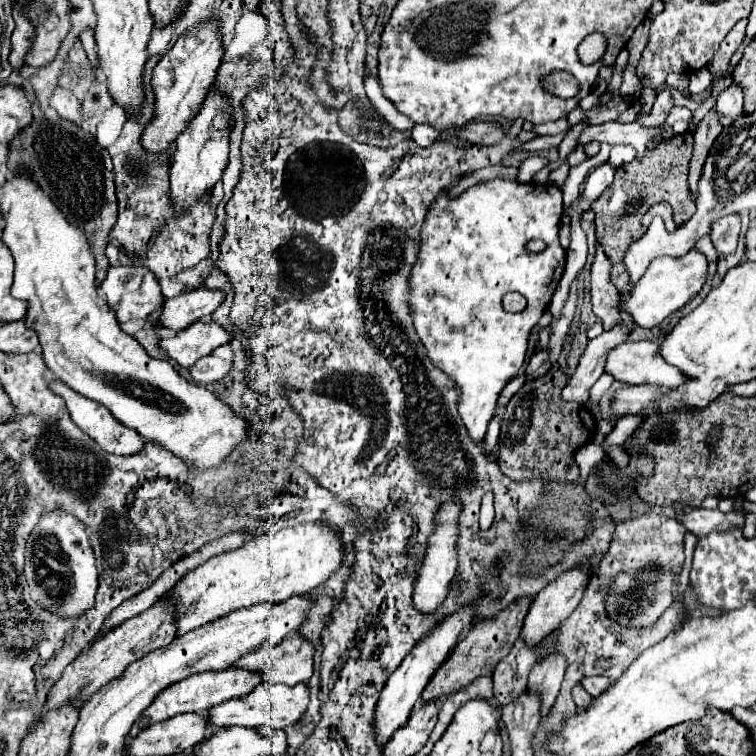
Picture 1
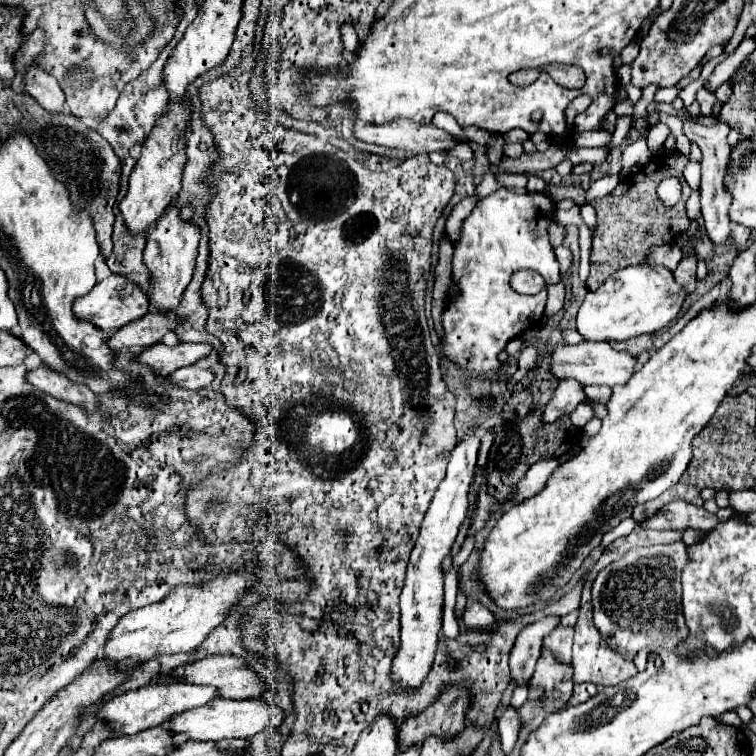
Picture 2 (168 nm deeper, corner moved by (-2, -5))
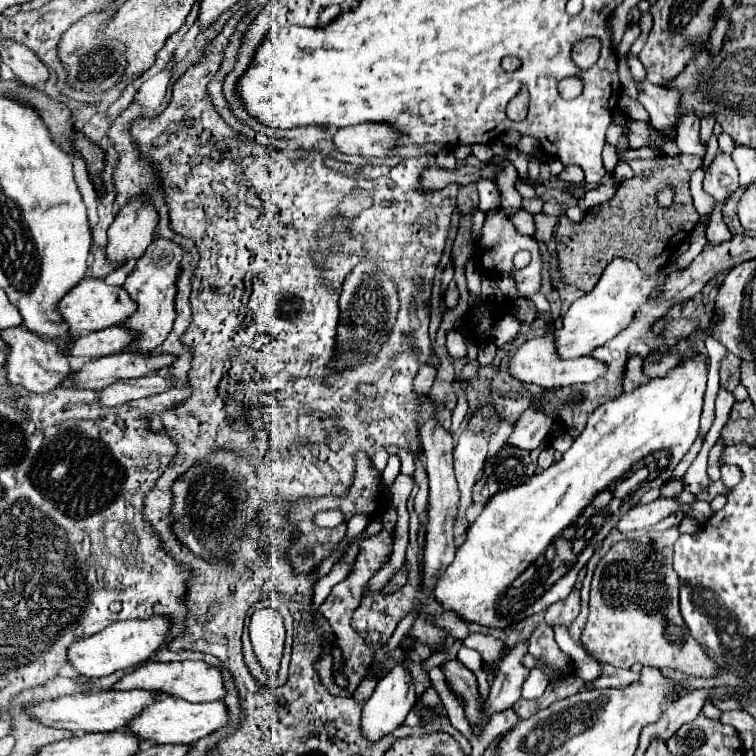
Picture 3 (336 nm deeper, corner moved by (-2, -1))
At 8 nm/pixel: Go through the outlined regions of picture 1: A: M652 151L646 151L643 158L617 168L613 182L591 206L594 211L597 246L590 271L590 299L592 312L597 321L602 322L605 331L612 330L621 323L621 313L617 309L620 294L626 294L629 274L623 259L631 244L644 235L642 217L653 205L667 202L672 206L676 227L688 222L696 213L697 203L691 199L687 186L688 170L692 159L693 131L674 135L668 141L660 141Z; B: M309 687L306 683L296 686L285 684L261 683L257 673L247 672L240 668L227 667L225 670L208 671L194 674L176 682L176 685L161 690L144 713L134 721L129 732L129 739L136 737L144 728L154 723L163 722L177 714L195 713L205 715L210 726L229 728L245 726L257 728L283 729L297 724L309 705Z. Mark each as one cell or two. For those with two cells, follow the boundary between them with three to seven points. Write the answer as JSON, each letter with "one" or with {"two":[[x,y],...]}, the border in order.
{"A":{"two":[[597,245],[602,248],[603,253],[610,262],[609,281],[620,293]]},"B":{"two":[[260,682],[245,694],[232,697],[212,706],[206,712],[206,715]]}}

